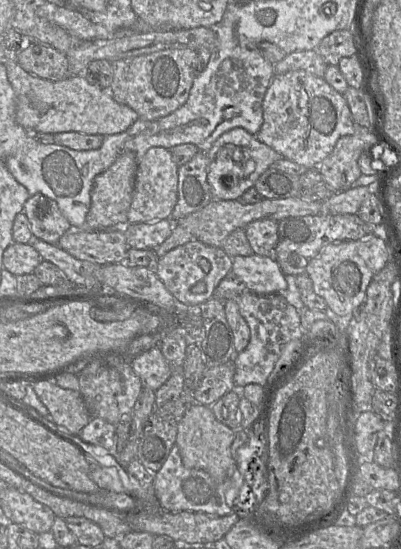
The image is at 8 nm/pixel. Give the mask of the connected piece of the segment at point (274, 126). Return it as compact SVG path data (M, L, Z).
M304 70L275 74L263 100L263 124L256 138L274 149L283 158L317 169L320 163L332 152L337 141L355 132L355 122L350 107L341 93L326 82Z

